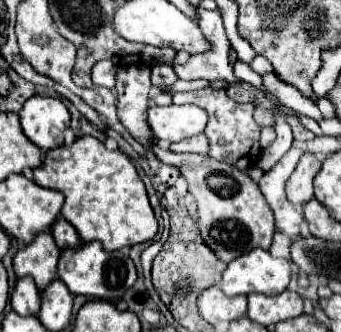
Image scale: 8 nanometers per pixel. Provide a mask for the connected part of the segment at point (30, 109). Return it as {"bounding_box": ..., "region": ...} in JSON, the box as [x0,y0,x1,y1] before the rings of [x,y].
{"bounding_box":[18,95,70,151],"region":[[[34,95],[24,103],[18,117],[24,135],[42,151],[64,143],[62,131],[70,125],[70,113],[62,101]]]}

